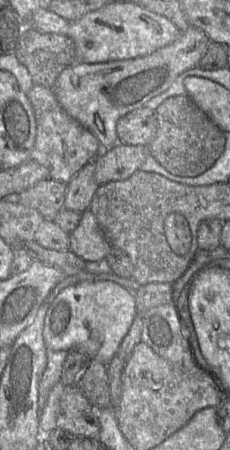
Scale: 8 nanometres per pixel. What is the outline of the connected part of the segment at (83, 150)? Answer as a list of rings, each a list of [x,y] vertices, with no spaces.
[[[33,85],[26,95],[33,107],[36,121],[36,138],[31,160],[49,169],[49,179],[67,184],[84,165],[94,160],[103,148],[96,136],[66,113],[52,88]]]

